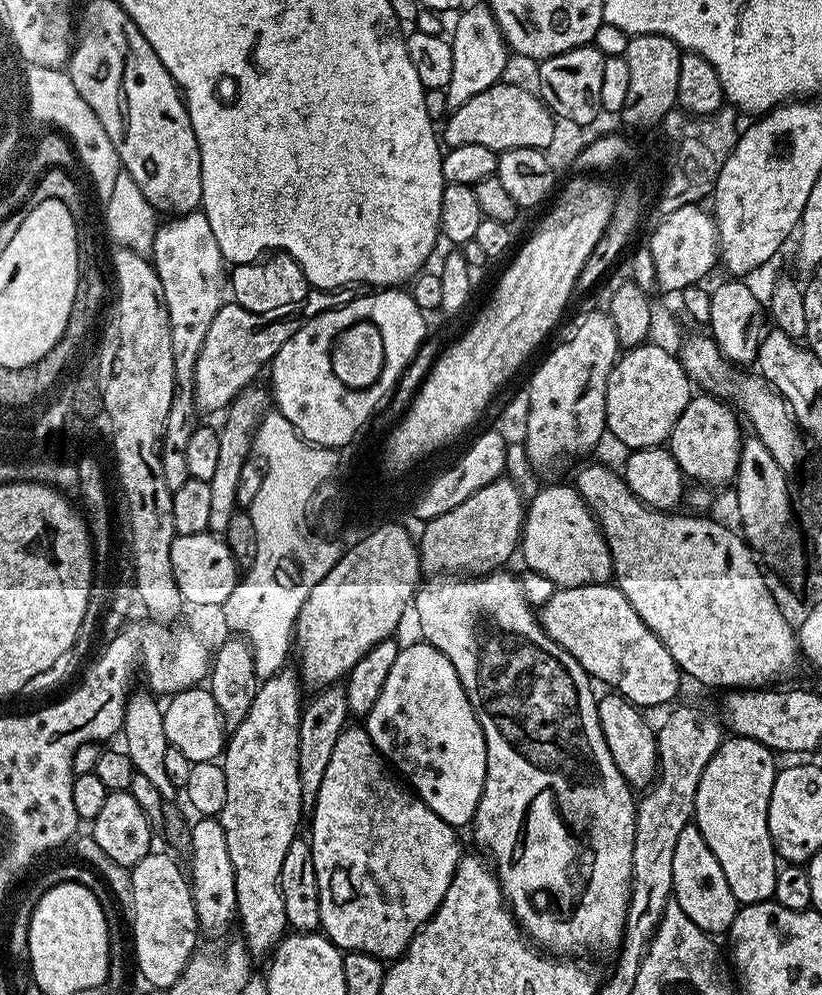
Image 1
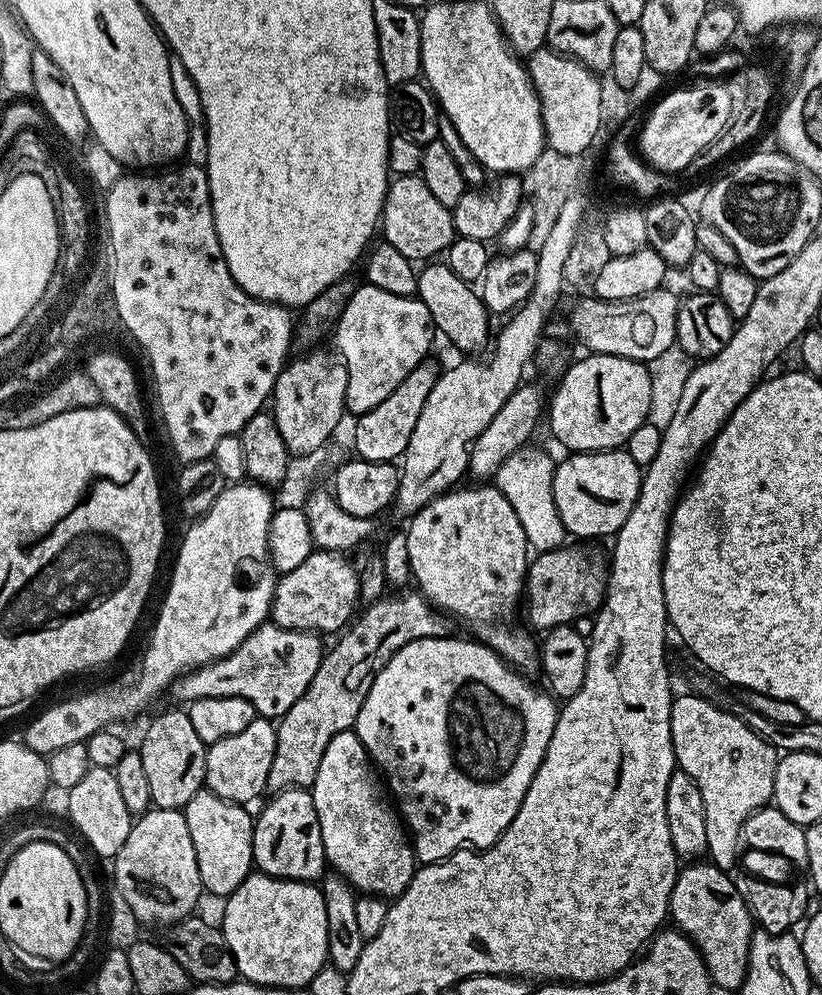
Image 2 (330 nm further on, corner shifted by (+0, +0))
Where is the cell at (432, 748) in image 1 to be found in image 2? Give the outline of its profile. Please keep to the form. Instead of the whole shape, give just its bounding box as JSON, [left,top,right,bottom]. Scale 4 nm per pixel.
[355,636,558,865]

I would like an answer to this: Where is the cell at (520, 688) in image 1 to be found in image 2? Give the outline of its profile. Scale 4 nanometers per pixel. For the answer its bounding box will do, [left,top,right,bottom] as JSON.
[407,486,538,673]

